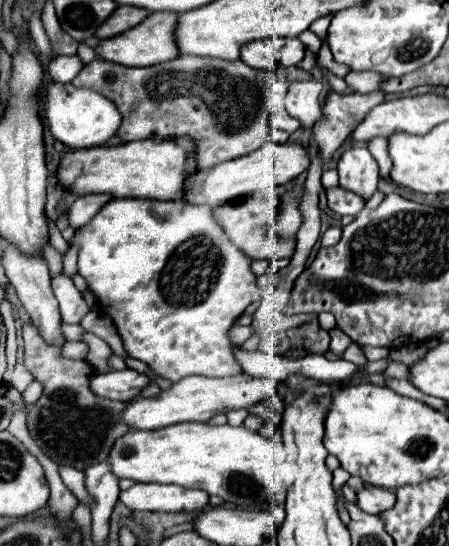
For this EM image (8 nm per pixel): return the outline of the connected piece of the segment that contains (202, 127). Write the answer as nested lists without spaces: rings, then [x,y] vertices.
[[[181,54],[175,60],[149,68],[127,68],[95,58],[83,66],[71,84],[107,96],[119,108],[123,120],[117,136],[123,142],[191,136],[197,142],[197,168],[209,170],[215,164],[241,158],[267,142],[267,98],[277,80],[277,72],[255,70],[241,60],[227,62]]]

